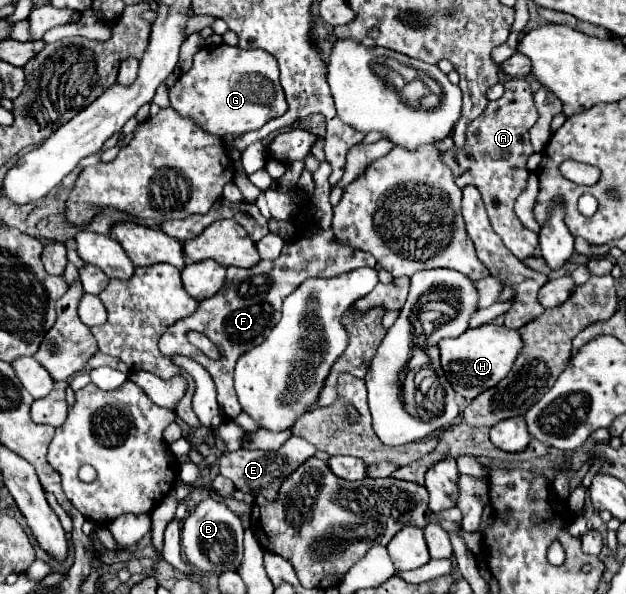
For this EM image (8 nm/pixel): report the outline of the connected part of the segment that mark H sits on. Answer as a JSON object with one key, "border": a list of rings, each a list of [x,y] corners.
{"border":[[[492,322],[478,326],[474,330],[466,330],[458,338],[440,340],[438,348],[442,358],[442,368],[456,394],[464,396],[466,400],[474,400],[478,394],[482,394],[488,388],[494,388],[502,378],[508,376],[522,350],[522,336],[518,330],[510,330],[506,326]]]}

